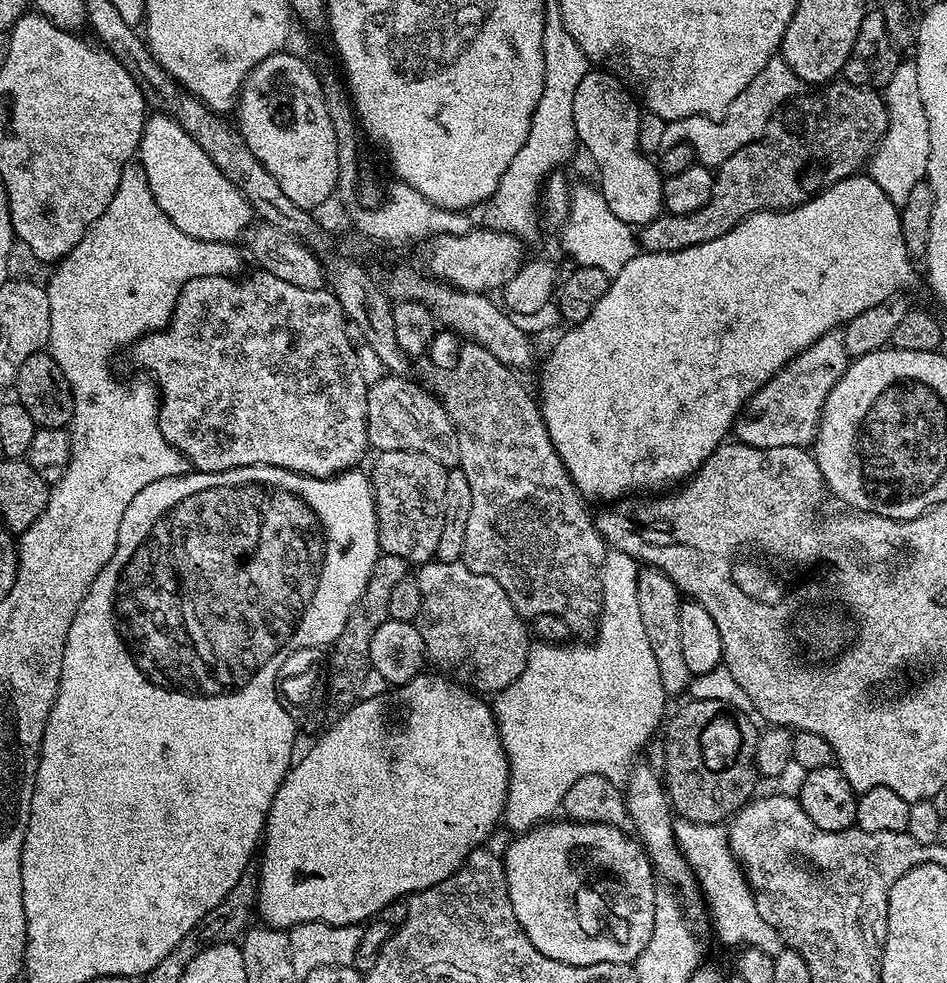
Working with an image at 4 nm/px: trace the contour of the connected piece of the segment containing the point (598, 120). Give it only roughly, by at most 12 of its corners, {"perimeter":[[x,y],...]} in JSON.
{"perimeter":[[592,68],[574,90],[577,141],[614,216],[663,213],[664,177],[640,149],[639,101]]}

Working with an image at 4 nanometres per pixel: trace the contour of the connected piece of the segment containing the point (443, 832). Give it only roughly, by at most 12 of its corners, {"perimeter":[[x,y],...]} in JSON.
{"perimeter":[[443,675],[284,775],[258,916],[363,925],[501,823],[496,715]]}

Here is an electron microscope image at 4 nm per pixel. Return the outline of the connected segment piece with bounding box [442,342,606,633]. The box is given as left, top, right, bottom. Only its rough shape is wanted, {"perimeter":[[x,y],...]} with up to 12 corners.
{"perimeter":[[464,342],[444,408],[462,563],[599,625],[606,545],[535,395]]}

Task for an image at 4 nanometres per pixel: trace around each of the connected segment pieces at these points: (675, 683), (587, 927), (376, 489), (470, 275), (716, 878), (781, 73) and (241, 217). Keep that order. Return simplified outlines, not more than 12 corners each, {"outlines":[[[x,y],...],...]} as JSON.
{"outlines":[[[664,572],[638,574],[638,614],[669,697],[693,680],[682,654],[682,594]],[[556,818],[502,852],[526,938],[632,964],[658,880],[615,824]],[[381,452],[370,471],[383,554],[428,563],[449,469]],[[487,226],[427,241],[427,275],[464,292],[503,289],[526,255]],[[675,821],[676,845],[724,944],[773,958],[762,918],[723,823]],[[772,56],[719,118],[668,121],[662,148],[687,142],[715,170],[759,138],[802,81]],[[167,114],[147,117],[138,163],[162,210],[199,240],[253,223],[239,195]]]}

